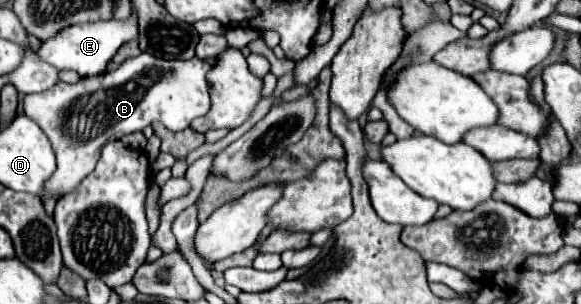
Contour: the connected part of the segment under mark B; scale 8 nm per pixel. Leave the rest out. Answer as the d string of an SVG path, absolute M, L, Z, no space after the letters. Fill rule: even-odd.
M141 52L135 58L127 58L117 70L105 72L99 76L87 76L81 78L77 84L67 84L67 82L57 82L57 86L39 92L39 94L27 94L23 100L25 114L39 124L39 128L47 134L47 138L53 144L55 156L57 156L57 170L49 178L47 192L57 192L59 196L67 194L69 190L77 188L79 182L95 168L101 148L113 138L119 140L127 134L141 132L145 126L151 126L153 122L161 122L167 130L177 132L189 128L189 124L207 114L207 108L211 108L211 98L209 98L209 86L207 86L207 72L211 70L211 62L201 60L201 58L191 58L191 60L161 60L155 58L147 52ZM151 70L157 72L157 80L151 82L147 90L141 90L137 86L139 78L149 78Z

